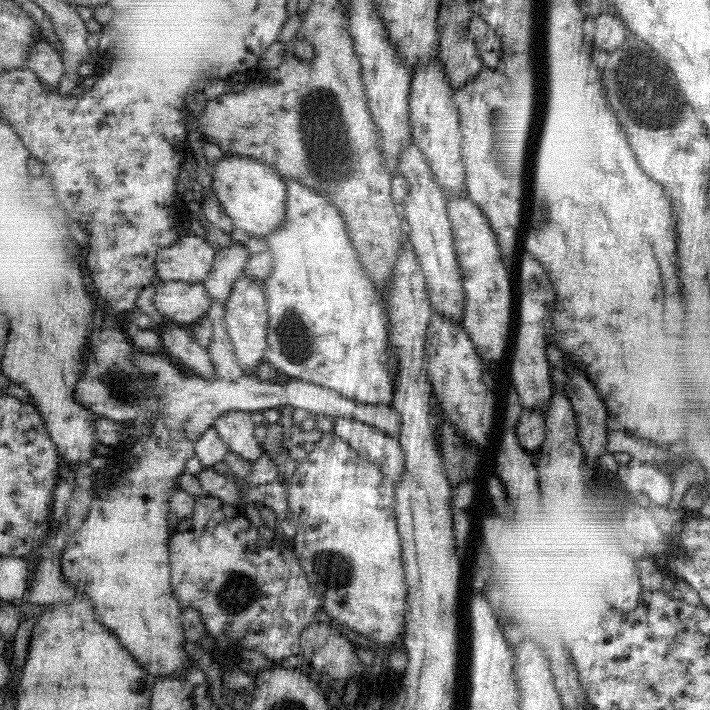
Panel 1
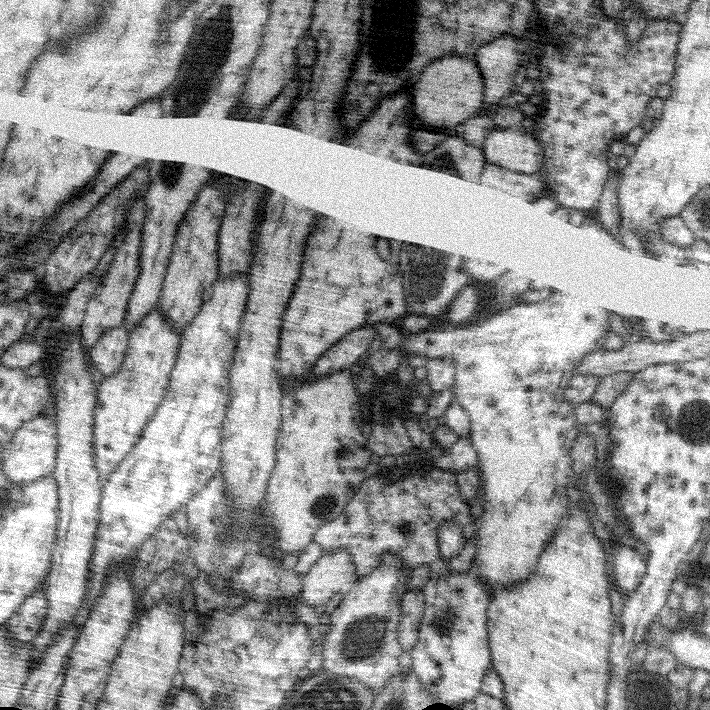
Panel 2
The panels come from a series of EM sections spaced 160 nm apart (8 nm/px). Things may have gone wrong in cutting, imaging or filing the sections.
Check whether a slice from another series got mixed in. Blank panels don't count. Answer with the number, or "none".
none

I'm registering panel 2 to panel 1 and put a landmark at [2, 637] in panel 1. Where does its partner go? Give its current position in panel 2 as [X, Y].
[628, 638]

